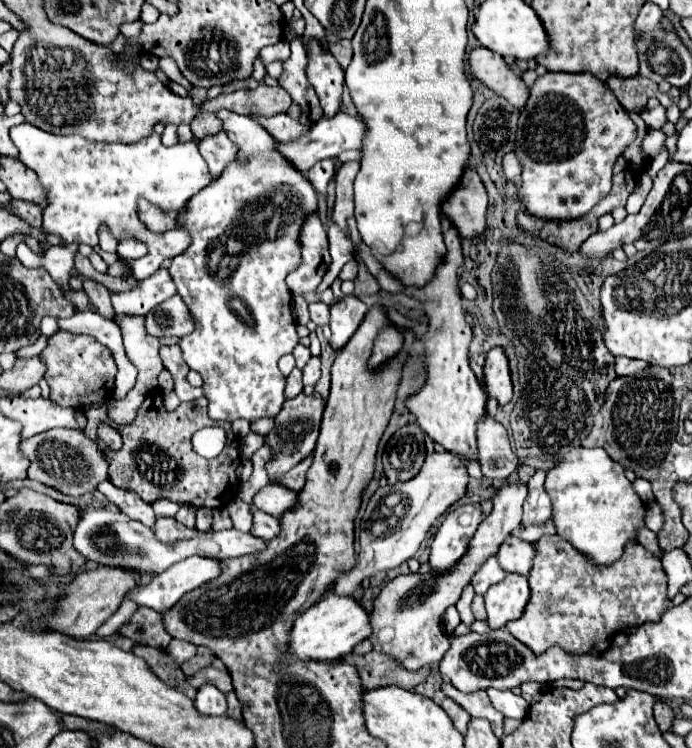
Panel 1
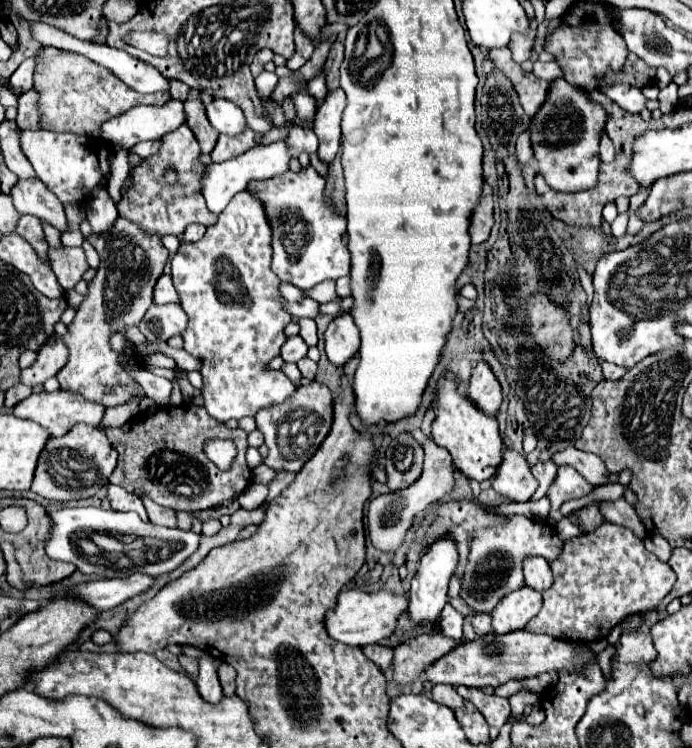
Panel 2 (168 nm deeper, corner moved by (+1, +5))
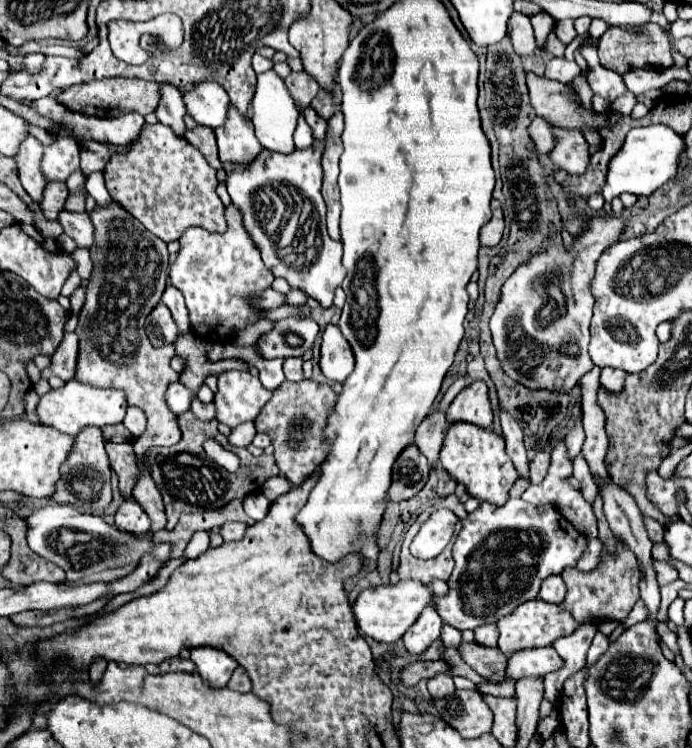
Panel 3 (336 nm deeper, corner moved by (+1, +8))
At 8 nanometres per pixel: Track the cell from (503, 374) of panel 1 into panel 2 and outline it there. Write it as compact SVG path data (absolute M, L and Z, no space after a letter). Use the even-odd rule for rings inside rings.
M480 361L470 377L470 385L466 391L468 399L472 399L472 403L476 403L476 407L480 407L480 411L484 411L486 415L496 415L502 403L502 391L500 391L500 383L496 381L494 373L490 371L490 367Z

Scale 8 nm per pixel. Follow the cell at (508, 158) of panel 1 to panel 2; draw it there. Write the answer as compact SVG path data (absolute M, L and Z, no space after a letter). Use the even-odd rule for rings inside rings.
M524 131L524 133L518 137L516 153L518 153L518 161L520 161L520 165L526 165L526 163L532 159L532 143L530 143L530 135L528 135L528 131Z

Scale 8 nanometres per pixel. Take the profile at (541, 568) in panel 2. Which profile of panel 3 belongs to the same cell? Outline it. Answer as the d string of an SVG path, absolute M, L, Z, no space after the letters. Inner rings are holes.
M558 574L554 576L548 576L542 586L540 586L540 592L538 596L546 602L552 602L552 604L560 604L560 600L564 600L564 582Z

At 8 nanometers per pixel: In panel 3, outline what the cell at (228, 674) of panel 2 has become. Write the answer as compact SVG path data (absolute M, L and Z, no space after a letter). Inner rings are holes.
M240 666L232 672L232 678L228 680L226 686L228 686L230 690L238 690L238 692L250 692L250 688L252 688L248 674L246 674L244 668L240 668Z

